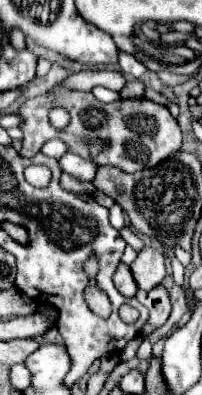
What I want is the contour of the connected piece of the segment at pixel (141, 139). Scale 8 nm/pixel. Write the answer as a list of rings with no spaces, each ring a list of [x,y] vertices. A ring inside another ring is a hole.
[[[54,87],[44,95],[28,99],[20,105],[16,115],[22,117],[22,157],[34,157],[48,139],[64,139],[72,153],[80,157],[90,157],[88,139],[102,139],[106,145],[102,153],[96,155],[98,165],[114,165],[122,171],[136,173],[148,167],[156,167],[156,163],[174,155],[182,145],[182,131],[170,111],[162,105],[156,105],[148,99],[118,99],[112,103],[98,101],[90,91],[70,91],[62,87]],[[52,107],[64,107],[72,115],[72,121],[66,129],[54,129],[48,123],[48,111]]]

